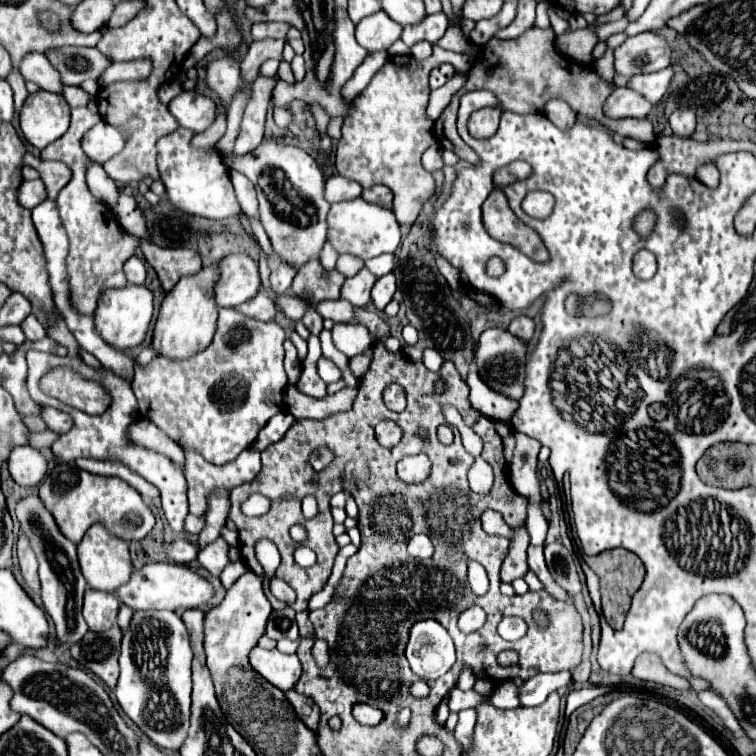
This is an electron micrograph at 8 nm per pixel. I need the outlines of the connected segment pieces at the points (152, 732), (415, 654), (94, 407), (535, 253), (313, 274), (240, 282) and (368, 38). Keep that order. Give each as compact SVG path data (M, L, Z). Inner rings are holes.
M134 611L132 623L122 637L120 651L120 679L114 695L122 711L158 745L164 749L178 751L186 739L190 727L190 691L192 691L192 647L190 635L182 619L174 611Z
M434 619L428 621L420 621L410 629L410 641L406 645L406 659L410 661L410 669L424 681L434 681L438 677L442 677L456 661L454 655L454 643L450 633Z
M58 367L50 371L50 375L42 377L40 387L48 397L54 397L88 415L102 415L112 403L106 387L100 387L98 381L82 377L72 367Z
M490 193L482 205L482 220L486 231L494 239L512 243L534 261L540 261L540 263L548 261L550 253L546 245L542 243L540 235L514 215L514 211L508 205L506 195Z
M310 261L306 267L300 267L292 281L292 295L298 295L310 303L320 303L326 299L338 299L344 277L334 271L324 271L320 261Z
M248 255L224 257L220 271L220 283L216 287L218 307L238 307L252 299L262 287L258 263Z
M384 11L364 17L356 25L356 41L368 51L386 51L402 35L402 25L394 23Z

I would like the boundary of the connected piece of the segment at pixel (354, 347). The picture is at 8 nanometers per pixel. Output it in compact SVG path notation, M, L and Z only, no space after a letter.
M336 323L332 327L332 339L338 351L346 357L354 357L372 347L372 337L368 329L360 323Z

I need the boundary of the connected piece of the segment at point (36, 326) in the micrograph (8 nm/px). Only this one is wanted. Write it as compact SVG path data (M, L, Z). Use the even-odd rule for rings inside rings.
M28 315L24 321L22 321L22 331L24 335L30 339L30 341L36 341L36 339L42 339L44 337L44 327L42 323L34 317L34 315Z

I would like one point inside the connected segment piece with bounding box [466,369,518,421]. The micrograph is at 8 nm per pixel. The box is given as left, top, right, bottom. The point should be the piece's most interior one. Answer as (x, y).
(482, 398)

